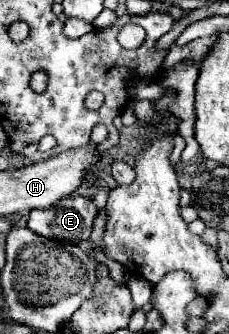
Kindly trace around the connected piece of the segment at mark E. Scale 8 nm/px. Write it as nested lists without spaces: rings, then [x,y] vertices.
[[[73,195],[57,201],[57,205],[51,205],[49,209],[31,211],[27,227],[47,239],[79,245],[89,239],[95,217],[97,209],[93,201]]]

